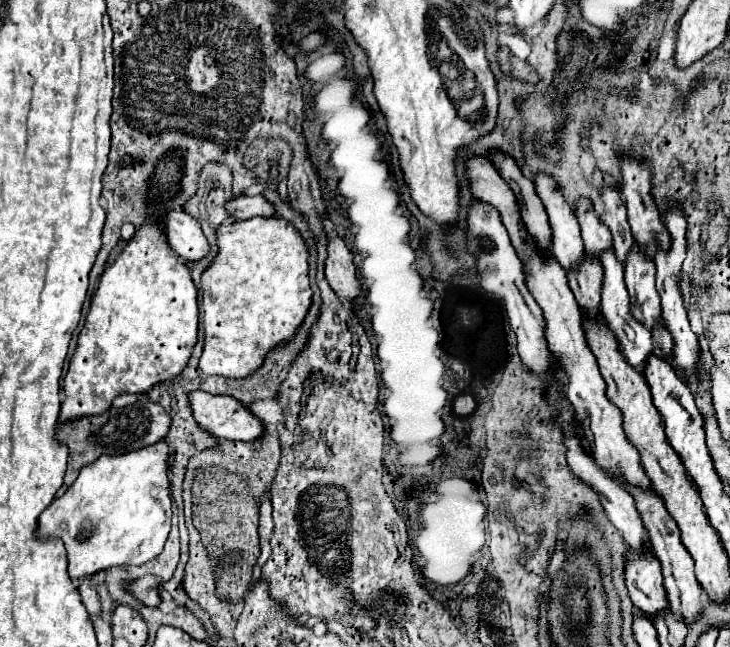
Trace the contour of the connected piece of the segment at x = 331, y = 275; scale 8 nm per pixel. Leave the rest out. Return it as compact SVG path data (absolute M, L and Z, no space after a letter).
M339 238L329 240L329 258L325 264L325 276L329 286L341 300L353 302L359 296L361 288L353 264L353 252Z

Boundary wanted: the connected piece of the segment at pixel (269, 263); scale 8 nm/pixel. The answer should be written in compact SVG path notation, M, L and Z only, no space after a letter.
M277 216L219 226L217 242L219 254L201 276L205 348L199 366L209 376L219 374L227 378L245 378L261 368L265 356L273 348L287 346L303 324L313 302L313 290L309 286L309 250L301 232L285 218Z

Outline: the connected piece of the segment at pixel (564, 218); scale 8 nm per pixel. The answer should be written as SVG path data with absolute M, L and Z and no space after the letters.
M537 172L535 178L535 190L541 198L551 226L551 254L559 260L559 264L569 270L577 266L577 260L583 258L585 248L579 232L579 224L575 220L575 214L571 206L567 204L565 196L561 194L561 188L555 184L555 180L543 172Z

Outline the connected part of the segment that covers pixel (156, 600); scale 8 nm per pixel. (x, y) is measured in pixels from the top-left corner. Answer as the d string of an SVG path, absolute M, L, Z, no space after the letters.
M143 576L131 584L131 592L145 604L145 606L159 606L161 596L159 596L159 584L153 580L153 576Z

